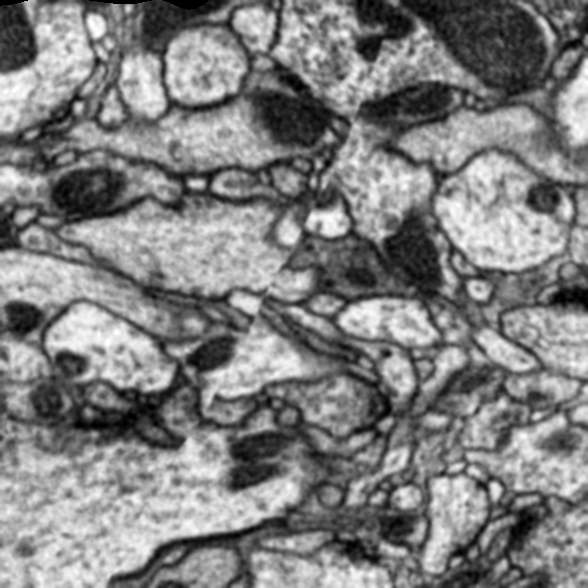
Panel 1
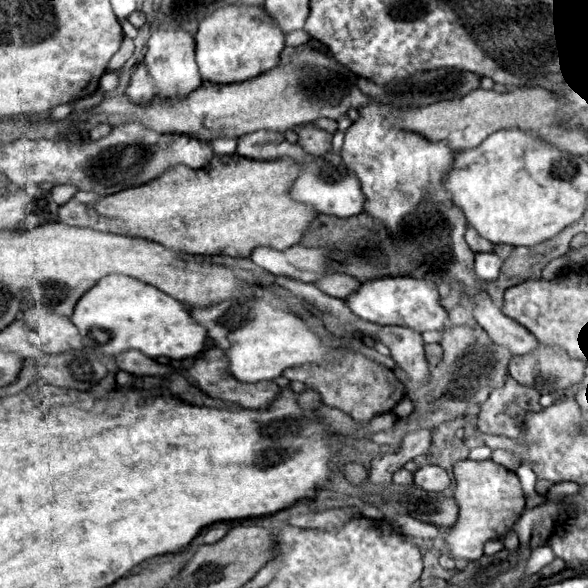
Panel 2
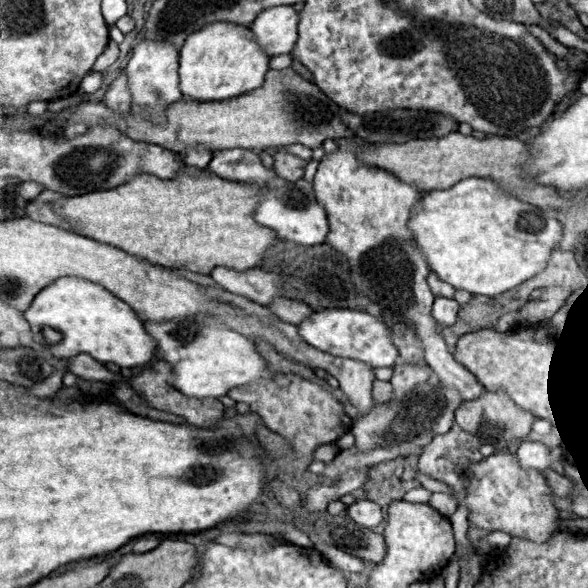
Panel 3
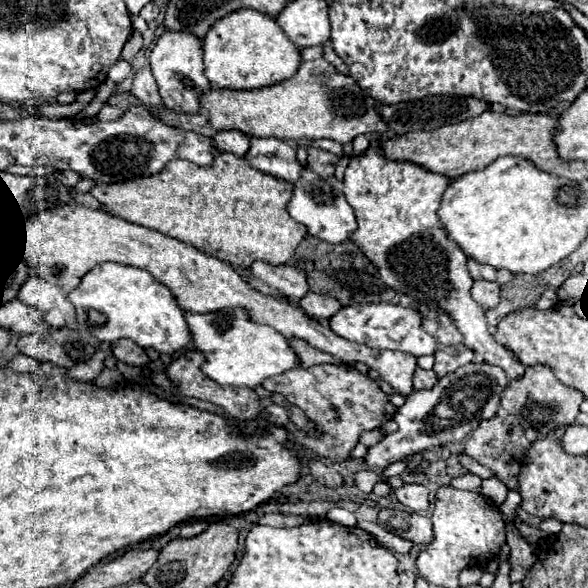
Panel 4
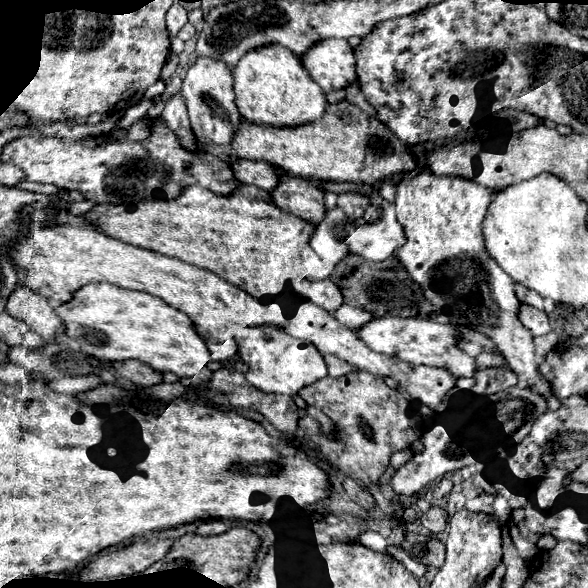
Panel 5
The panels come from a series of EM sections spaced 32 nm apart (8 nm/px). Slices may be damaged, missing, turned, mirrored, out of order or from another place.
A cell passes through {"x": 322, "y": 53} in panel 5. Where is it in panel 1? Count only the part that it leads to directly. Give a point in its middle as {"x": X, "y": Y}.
{"x": 255, "y": 24}

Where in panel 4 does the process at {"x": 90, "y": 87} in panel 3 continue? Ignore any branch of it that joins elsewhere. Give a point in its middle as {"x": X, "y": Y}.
{"x": 119, "y": 72}

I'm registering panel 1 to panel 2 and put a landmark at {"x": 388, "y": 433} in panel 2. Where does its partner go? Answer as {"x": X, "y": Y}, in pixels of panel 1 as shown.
{"x": 367, "y": 451}

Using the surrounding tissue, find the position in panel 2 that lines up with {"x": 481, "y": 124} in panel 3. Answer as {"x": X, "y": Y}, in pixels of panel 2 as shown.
{"x": 502, "y": 77}

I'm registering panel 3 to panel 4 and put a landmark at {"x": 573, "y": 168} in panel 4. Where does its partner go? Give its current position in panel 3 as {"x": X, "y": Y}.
{"x": 535, "y": 193}

